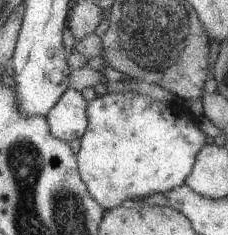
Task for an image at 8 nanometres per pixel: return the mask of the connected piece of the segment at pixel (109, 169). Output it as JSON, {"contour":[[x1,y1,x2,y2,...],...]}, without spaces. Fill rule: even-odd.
{"contour":[[142,93,106,94,88,102,88,125,77,152,78,171,89,194,105,209,125,201,141,201,149,195,164,193,184,185,192,171,197,153,205,144,205,133,189,116,171,111,169,104]]}

